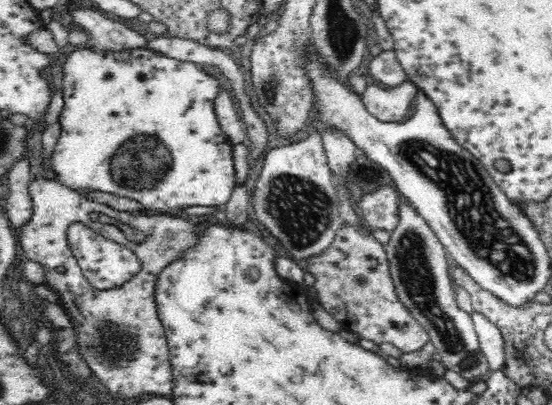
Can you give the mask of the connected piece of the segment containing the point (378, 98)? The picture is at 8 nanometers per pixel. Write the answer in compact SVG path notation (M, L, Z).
M410 81L391 88L367 85L361 96L366 109L384 122L400 122L406 115L412 101L420 90Z

